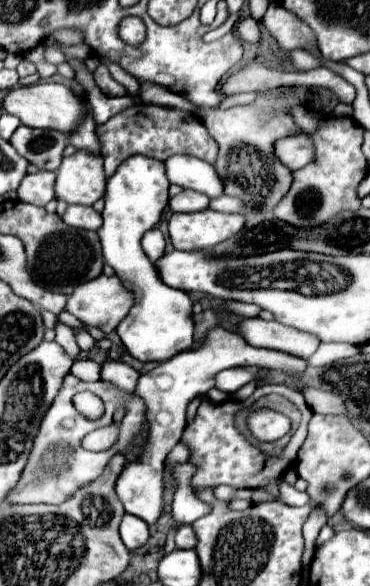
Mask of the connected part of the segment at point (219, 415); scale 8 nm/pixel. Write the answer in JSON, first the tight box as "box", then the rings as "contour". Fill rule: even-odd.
{"box":[180,384,312,502],"contour":[[[262,384],[254,390],[254,394],[246,400],[226,400],[226,402],[212,402],[206,396],[196,396],[190,404],[188,404],[188,412],[186,412],[186,428],[182,432],[180,442],[188,446],[190,450],[190,458],[188,462],[194,464],[198,470],[192,476],[190,484],[194,492],[200,492],[200,488],[210,488],[210,486],[218,486],[218,484],[228,484],[234,488],[250,488],[250,490],[264,490],[272,496],[274,502],[280,502],[280,480],[284,476],[284,472],[292,466],[292,462],[296,460],[296,452],[300,448],[300,444],[304,442],[306,436],[306,428],[308,428],[308,420],[312,418],[312,408],[306,404],[304,396],[300,392],[292,392],[290,388],[282,386],[282,384]],[[266,394],[280,394],[288,400],[292,400],[298,410],[302,412],[302,422],[300,428],[292,434],[290,442],[282,448],[280,456],[268,456],[264,452],[260,452],[256,446],[252,446],[244,436],[240,436],[236,432],[236,428],[232,426],[232,414],[244,406],[254,404],[260,396]]]}

